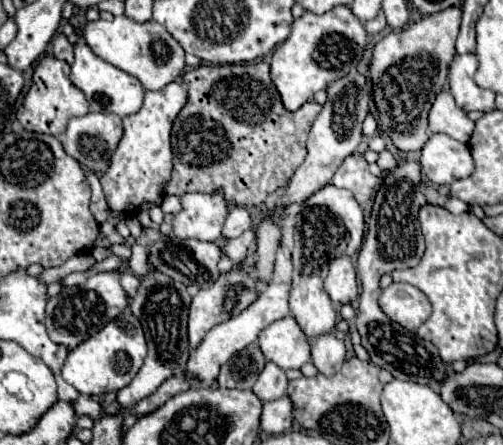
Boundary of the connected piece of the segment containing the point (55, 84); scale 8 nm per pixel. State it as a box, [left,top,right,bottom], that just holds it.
[17,57,89,135]

